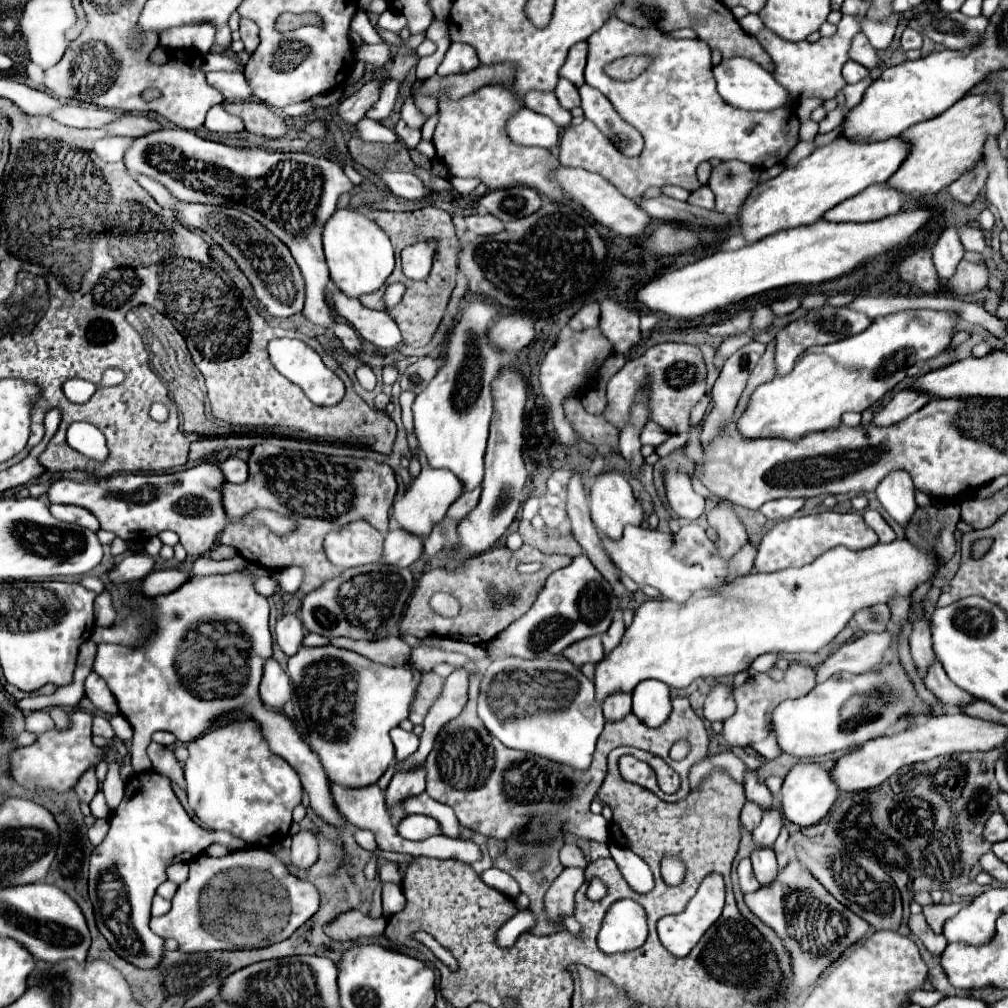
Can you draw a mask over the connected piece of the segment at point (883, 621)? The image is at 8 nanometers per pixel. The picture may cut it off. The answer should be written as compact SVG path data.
M872 605L868 609L860 609L854 615L854 621L856 621L858 629L862 629L864 633L886 631L886 625L890 621L890 611L886 605Z

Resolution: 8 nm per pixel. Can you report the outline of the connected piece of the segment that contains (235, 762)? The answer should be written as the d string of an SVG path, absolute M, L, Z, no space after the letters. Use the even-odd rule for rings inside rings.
M252 719L234 721L190 741L184 775L188 783L188 803L194 809L196 817L202 821L202 825L214 831L228 831L250 845L254 845L254 841L278 841L278 837L288 835L292 823L292 809L300 805L304 791L298 773L282 757L274 755L268 749L268 741L264 741L264 735L260 733L260 723Z

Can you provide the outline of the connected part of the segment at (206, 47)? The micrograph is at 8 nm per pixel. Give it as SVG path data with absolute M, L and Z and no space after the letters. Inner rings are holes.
M198 23L168 29L160 35L160 45L166 49L196 49L206 55L214 45L214 27L210 23Z

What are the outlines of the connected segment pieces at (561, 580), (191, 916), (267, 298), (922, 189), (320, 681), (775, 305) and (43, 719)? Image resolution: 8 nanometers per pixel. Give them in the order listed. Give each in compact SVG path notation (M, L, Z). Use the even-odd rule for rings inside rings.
M578 555L572 559L568 567L554 571L544 589L540 591L532 609L514 621L508 629L504 629L490 645L490 659L500 657L520 657L520 659L546 659L552 655L560 655L568 645L604 633L616 609L620 607L618 597L614 595L610 583L596 571L596 567L588 561L586 555Z
M238 849L224 857L202 853L190 861L190 875L178 887L172 899L172 909L162 917L154 917L150 929L162 939L176 939L184 953L268 947L288 939L300 925L304 925L318 911L318 899L318 891L312 883L298 879L266 849Z
M134 175L136 183L144 187L152 199L162 205L164 209L172 209L176 213L176 219L188 227L190 231L200 231L208 235L212 241L216 241L240 267L240 271L248 277L248 281L254 287L256 299L266 307L266 311L272 317L290 317L292 313L300 313L304 307L304 281L300 275L298 265L294 263L292 255L288 253L288 247L272 237L266 227L262 227L256 219L250 215L232 209L232 207L218 207L218 205L200 205L200 203L182 203L164 189L158 181L152 181L152 177L146 175Z
M966 95L938 117L916 123L900 135L900 139L908 143L908 155L898 171L888 179L888 185L892 185L892 189L900 189L900 193L938 193L972 169L974 163L982 159L984 139L988 135L996 137L1002 129L1004 121L996 99L992 101L988 95Z
M326 645L326 647L314 647L314 649L300 647L298 653L288 659L288 675L296 685L294 687L296 697L300 701L304 719L308 723L308 743L312 745L312 751L318 753L328 779L348 789L374 785L384 775L388 765L394 761L388 731L392 727L398 727L398 723L408 717L408 707L414 699L416 685L420 683L420 671L412 667L378 665L354 651ZM324 659L328 669L312 669L316 663Z
M793 296L770 302L770 307L772 307L772 311L774 311L776 315L790 315L790 313L794 313L796 309L800 309L800 302L800 297Z
M32 711L32 713L26 715L24 729L30 731L30 733L40 735L40 733L46 733L48 729L54 729L54 721L48 715L48 711Z

